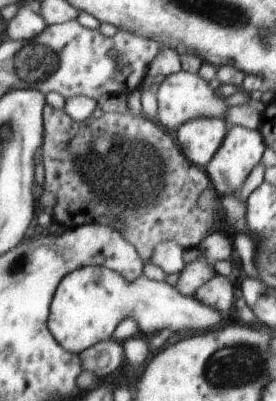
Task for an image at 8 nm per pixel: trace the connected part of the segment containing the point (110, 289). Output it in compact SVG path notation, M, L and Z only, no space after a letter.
M104 266L77 269L65 277L52 308L50 329L62 347L78 354L112 339L120 323L126 319L133 318L139 334L145 338L164 330L172 333L208 331L216 329L216 325L222 321L220 311L206 307L205 303L198 303L194 296L182 295L167 282L150 280L141 275L134 279L134 283L130 283L130 279L126 279L122 272Z

